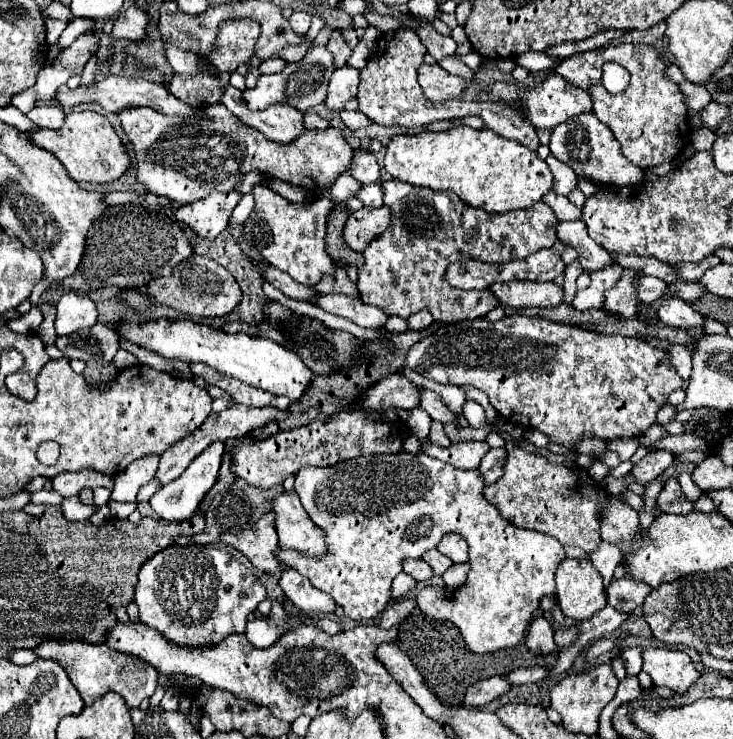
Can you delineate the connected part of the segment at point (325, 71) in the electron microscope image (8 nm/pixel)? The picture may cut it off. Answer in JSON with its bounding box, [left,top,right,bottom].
[242,47,334,113]

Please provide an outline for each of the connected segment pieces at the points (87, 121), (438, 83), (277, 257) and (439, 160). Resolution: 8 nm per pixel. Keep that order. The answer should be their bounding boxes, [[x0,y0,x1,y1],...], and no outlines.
[[30,111,132,183],[418,63,474,103],[244,173,362,285],[386,125,552,213]]

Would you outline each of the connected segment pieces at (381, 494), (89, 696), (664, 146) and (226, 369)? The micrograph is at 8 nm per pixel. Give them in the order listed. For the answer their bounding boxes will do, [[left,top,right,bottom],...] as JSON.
[[274,451,566,655],[34,641,158,707],[554,43,690,169],[118,319,314,401]]

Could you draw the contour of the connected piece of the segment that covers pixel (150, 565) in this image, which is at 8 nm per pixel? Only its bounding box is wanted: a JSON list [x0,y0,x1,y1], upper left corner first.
[134,545,266,647]

